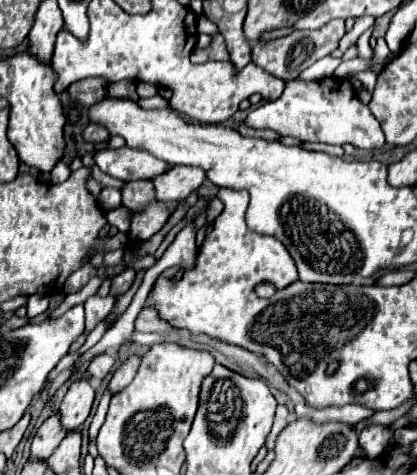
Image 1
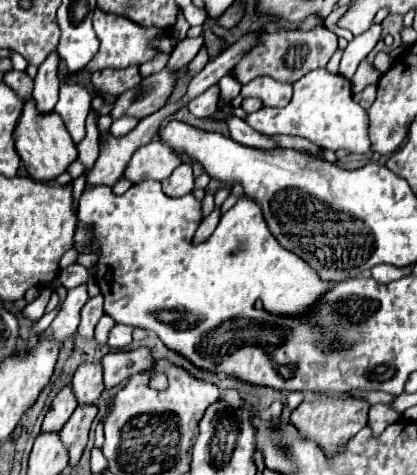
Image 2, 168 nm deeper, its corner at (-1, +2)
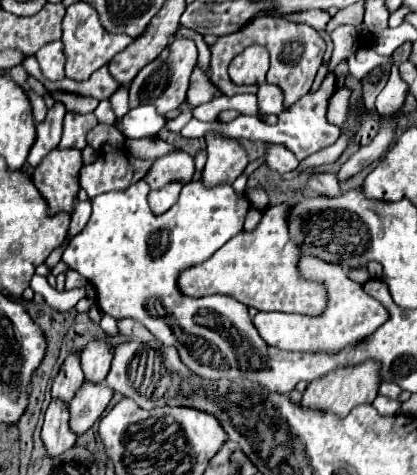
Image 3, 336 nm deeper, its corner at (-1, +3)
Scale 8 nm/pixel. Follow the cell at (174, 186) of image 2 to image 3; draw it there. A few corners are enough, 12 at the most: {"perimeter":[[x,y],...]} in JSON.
{"perimeter":[[170,182],[148,194],[154,214],[166,212],[182,190],[182,182]]}

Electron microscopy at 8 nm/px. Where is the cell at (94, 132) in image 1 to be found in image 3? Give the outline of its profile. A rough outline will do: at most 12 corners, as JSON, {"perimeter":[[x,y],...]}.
{"perimeter":[[174,40],[168,60],[146,64],[130,84],[130,108],[160,114],[186,98],[194,40]]}

